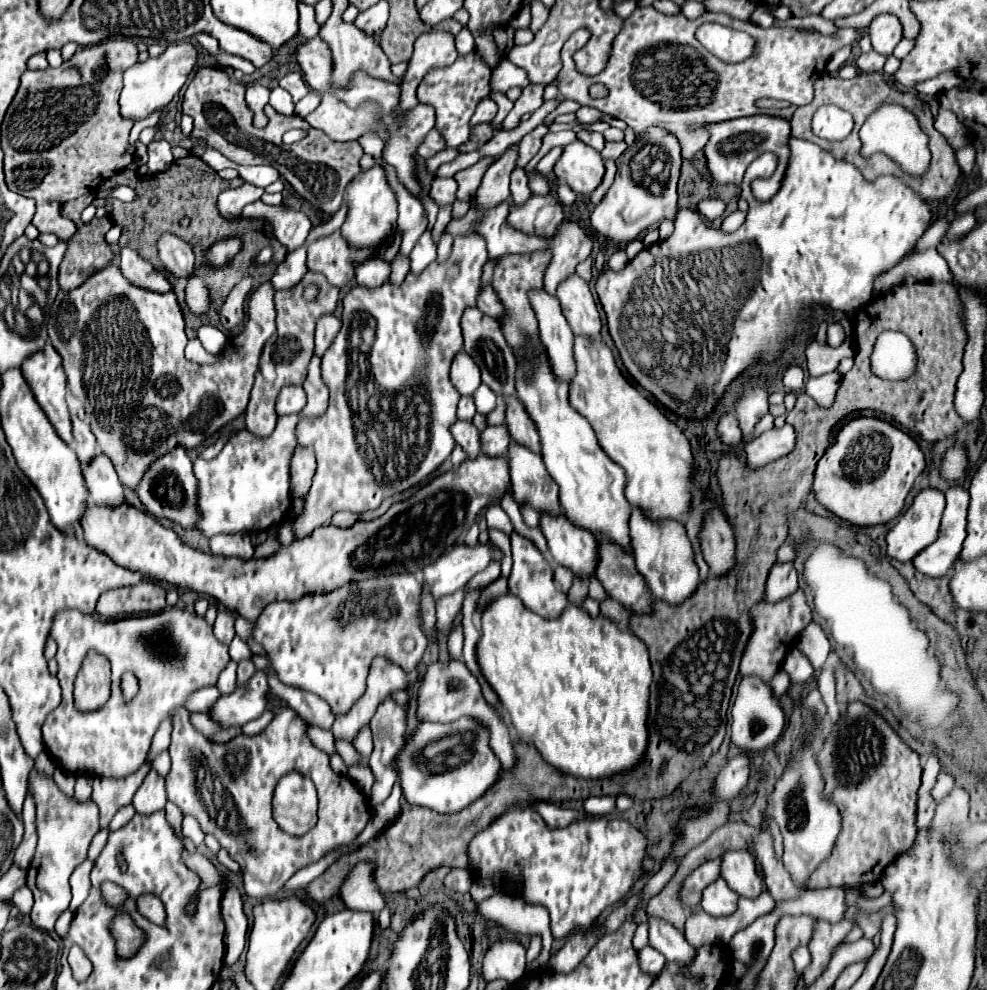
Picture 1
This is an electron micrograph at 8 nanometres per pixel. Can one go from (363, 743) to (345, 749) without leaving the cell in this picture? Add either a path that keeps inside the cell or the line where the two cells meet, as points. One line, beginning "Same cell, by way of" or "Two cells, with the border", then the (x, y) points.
Two cells, with the border (353, 744), (356, 748), (356, 751), (358, 751), (358, 753), (361, 753), (362, 757), (365, 758), (365, 761)

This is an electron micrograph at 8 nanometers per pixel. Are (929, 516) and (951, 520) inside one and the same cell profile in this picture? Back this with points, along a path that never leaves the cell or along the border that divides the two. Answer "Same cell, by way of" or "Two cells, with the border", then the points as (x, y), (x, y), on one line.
Two cells, with the border (912, 562), (915, 560), (916, 555), (919, 555), (938, 538), (941, 518), (946, 504), (945, 493)

